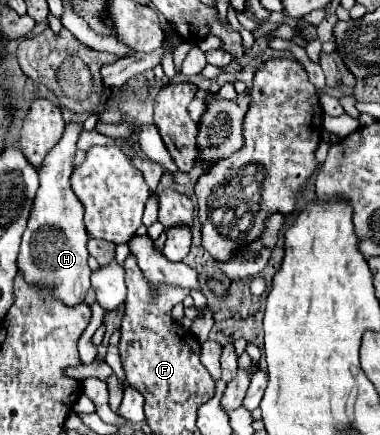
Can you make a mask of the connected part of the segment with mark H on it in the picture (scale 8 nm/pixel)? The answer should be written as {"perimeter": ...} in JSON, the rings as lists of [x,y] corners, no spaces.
{"perimeter":[[[79,124],[65,126],[61,142],[47,154],[39,170],[39,192],[31,210],[27,230],[23,234],[21,252],[17,266],[21,268],[25,280],[37,286],[55,288],[55,298],[73,306],[85,300],[91,282],[91,268],[87,266],[87,230],[83,224],[83,204],[71,190],[71,172],[73,156],[77,152],[77,136],[81,132]]]}

